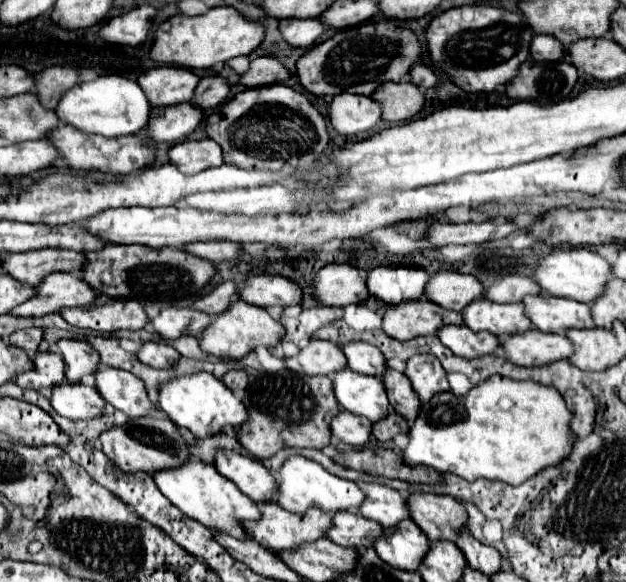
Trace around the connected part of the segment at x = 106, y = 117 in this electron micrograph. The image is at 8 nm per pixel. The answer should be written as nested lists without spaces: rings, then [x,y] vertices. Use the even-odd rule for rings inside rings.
[[[102,75],[88,83],[78,83],[72,91],[64,93],[60,99],[56,113],[62,123],[78,127],[80,131],[104,135],[104,137],[120,137],[120,135],[136,135],[148,127],[150,121],[150,103],[140,89],[138,83],[122,77],[122,75]]]

